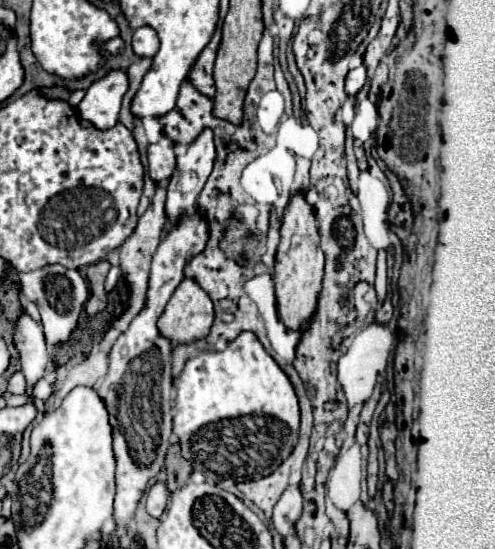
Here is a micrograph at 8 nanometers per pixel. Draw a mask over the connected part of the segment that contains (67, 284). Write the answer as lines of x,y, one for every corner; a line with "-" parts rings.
51,264
45,268
33,270
33,272
19,272
17,278
21,284
21,294
27,300
35,302
41,312
47,344
57,344
57,342
69,340
73,328
77,326
77,318
83,310
83,304
89,298
89,288
87,288
87,282
83,280
83,276
77,270
69,270
65,266

